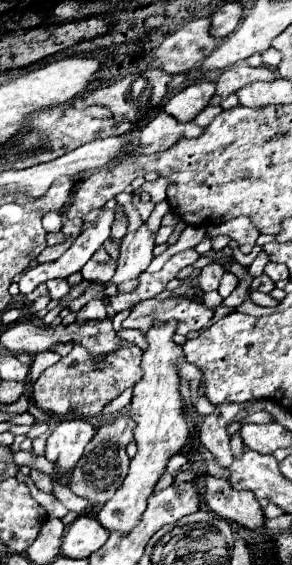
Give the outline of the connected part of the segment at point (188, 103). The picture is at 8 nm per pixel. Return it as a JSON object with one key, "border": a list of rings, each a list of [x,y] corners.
{"border":[[[197,80],[179,90],[175,96],[171,96],[165,102],[163,112],[175,116],[179,122],[191,122],[209,104],[213,94],[215,94],[215,82]]]}

